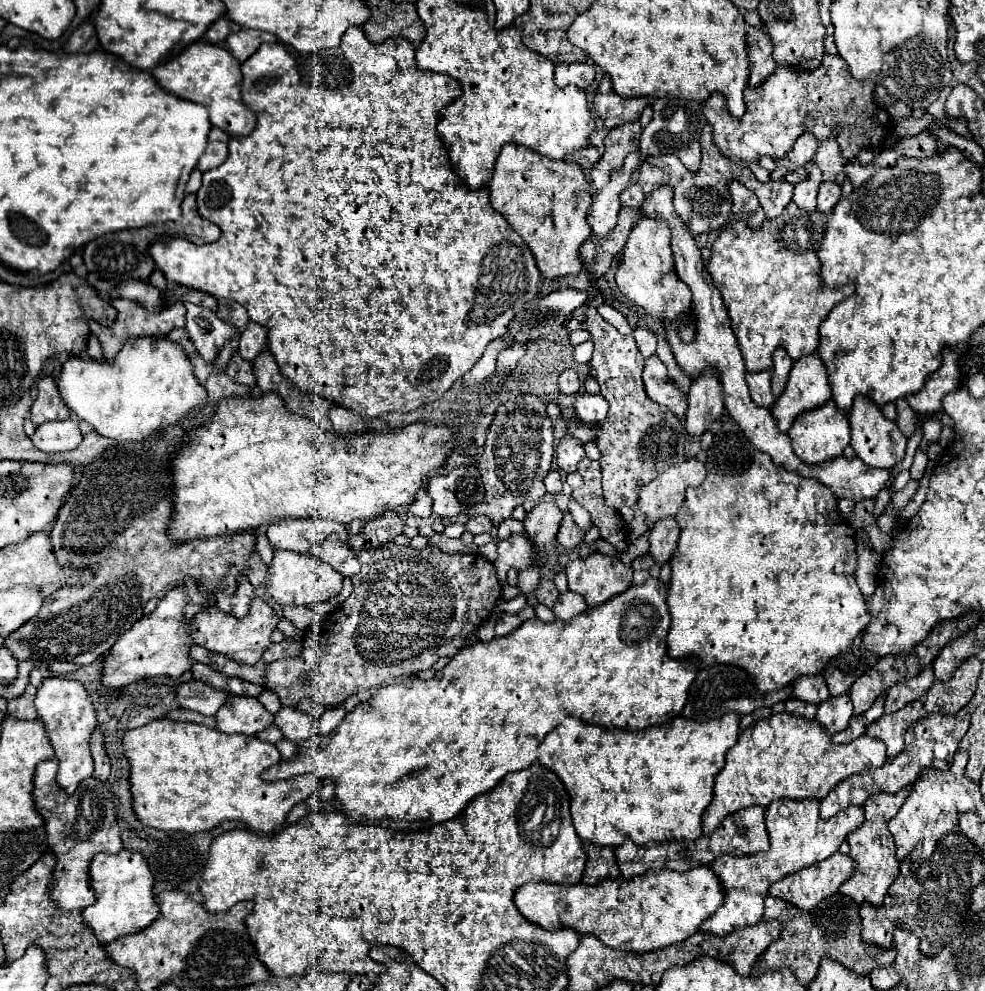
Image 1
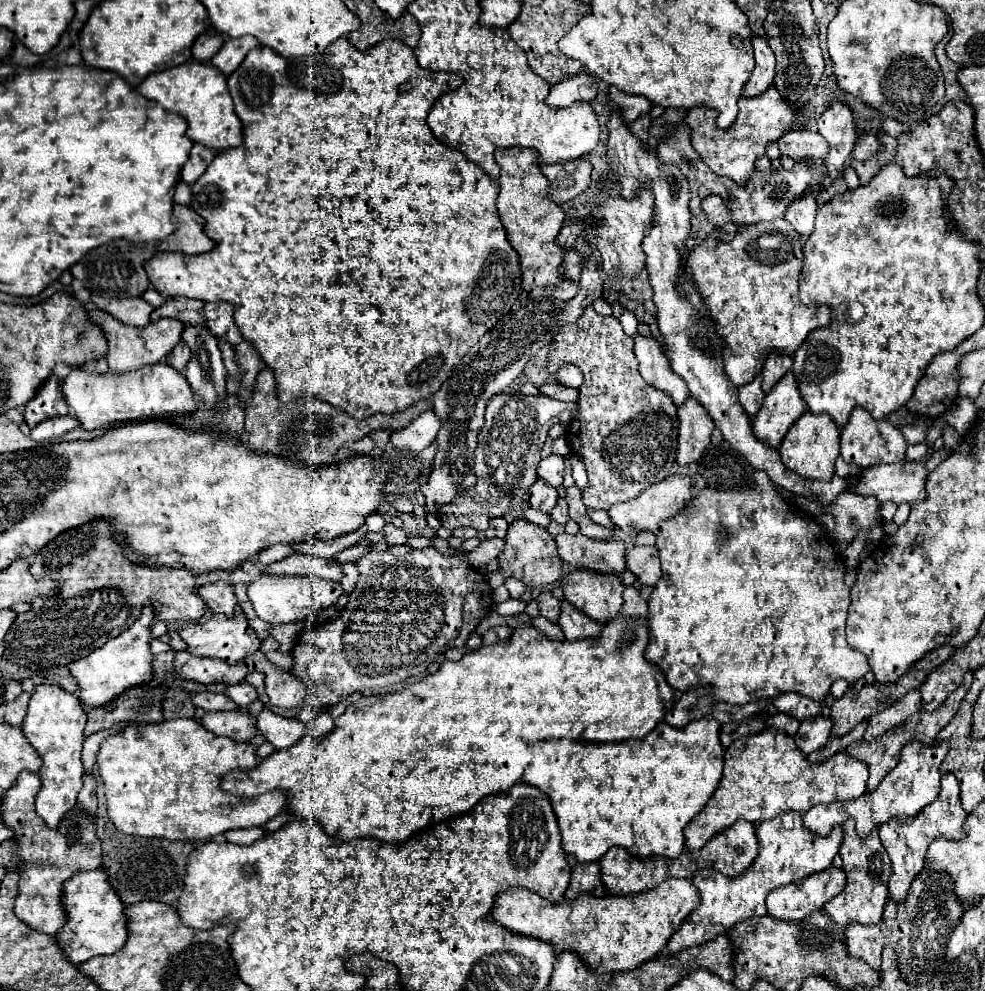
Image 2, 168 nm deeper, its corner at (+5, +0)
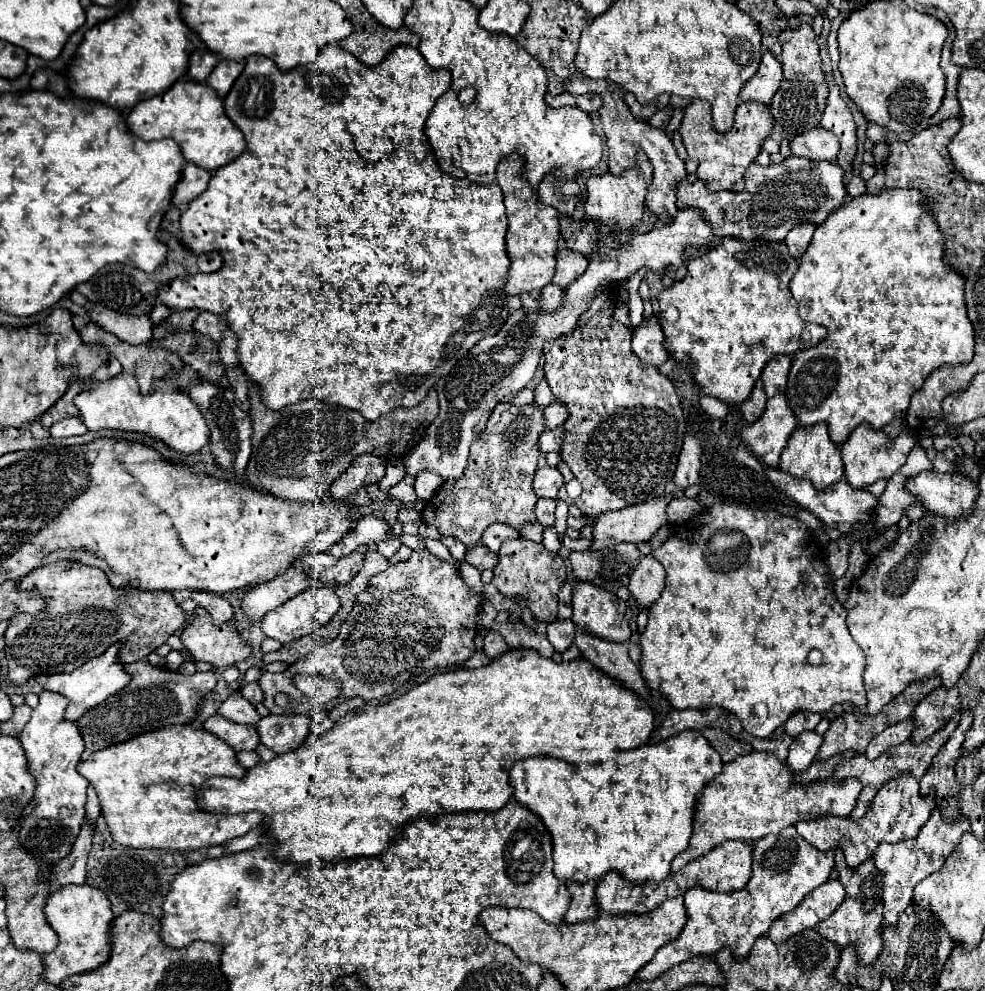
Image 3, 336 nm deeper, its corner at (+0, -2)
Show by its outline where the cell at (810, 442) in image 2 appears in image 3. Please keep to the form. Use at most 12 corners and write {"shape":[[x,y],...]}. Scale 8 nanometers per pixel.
{"shape":[[827,424],[797,426],[779,470],[819,490],[843,478]]}

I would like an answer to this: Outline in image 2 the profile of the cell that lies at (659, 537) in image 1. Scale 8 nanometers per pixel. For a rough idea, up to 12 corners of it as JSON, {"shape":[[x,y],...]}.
{"shape":[[634,546],[628,570],[644,586],[662,576],[656,546]]}

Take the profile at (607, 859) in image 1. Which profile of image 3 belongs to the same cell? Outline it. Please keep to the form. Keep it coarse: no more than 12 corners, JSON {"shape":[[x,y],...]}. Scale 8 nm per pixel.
{"shape":[[569,880],[569,924],[593,920],[599,914],[595,880]]}

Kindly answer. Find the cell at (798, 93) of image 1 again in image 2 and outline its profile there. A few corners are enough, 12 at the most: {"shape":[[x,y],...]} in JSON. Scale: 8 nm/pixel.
{"shape":[[774,86],[742,98],[728,130],[717,110],[692,108],[684,122],[702,162],[748,182],[768,142],[802,122]]}

